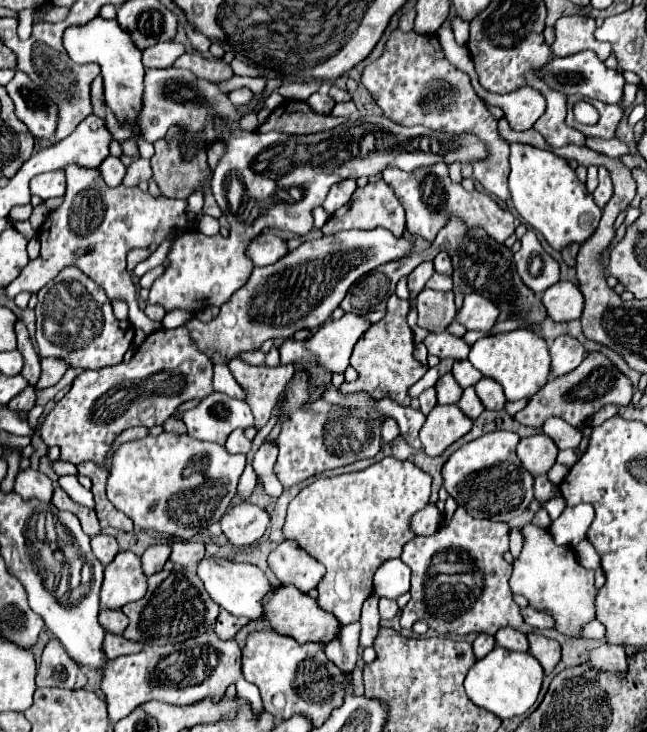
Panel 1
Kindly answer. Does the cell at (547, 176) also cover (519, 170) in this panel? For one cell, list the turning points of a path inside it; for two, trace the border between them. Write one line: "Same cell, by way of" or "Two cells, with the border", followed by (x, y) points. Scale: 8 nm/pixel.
Same cell, by way of (533, 165)

